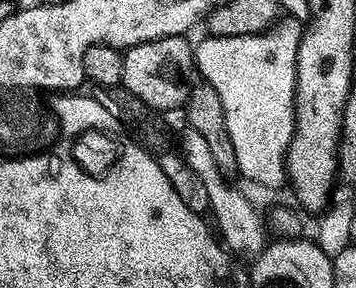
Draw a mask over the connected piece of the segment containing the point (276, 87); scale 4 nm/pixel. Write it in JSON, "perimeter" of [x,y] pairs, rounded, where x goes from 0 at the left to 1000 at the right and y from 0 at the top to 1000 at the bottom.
{"perimeter":[[[708,118],[708,139],[691,139],[691,174],[640,174],[640,188],[596,188],[584,208],[567,208],[567,236],[556,247],[559,267],[581,295],[612,319],[612,347],[624,347],[624,375],[635,389],[635,451],[646,458],[646,486],[657,500],[663,531],[663,583],[680,608],[688,604],[708,632],[722,632],[730,646],[787,646],[803,632],[803,538],[809,503],[826,462],[826,358],[831,351],[831,184],[843,163],[846,118],[775,118],[775,125],[747,125],[736,118]]]}

